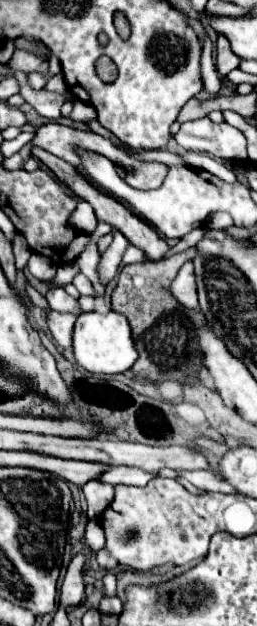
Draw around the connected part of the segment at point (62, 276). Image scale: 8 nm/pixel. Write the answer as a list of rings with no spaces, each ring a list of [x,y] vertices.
[[[63,264],[63,266],[59,266],[57,274],[55,274],[55,286],[69,284],[77,272],[79,272],[77,264]]]

